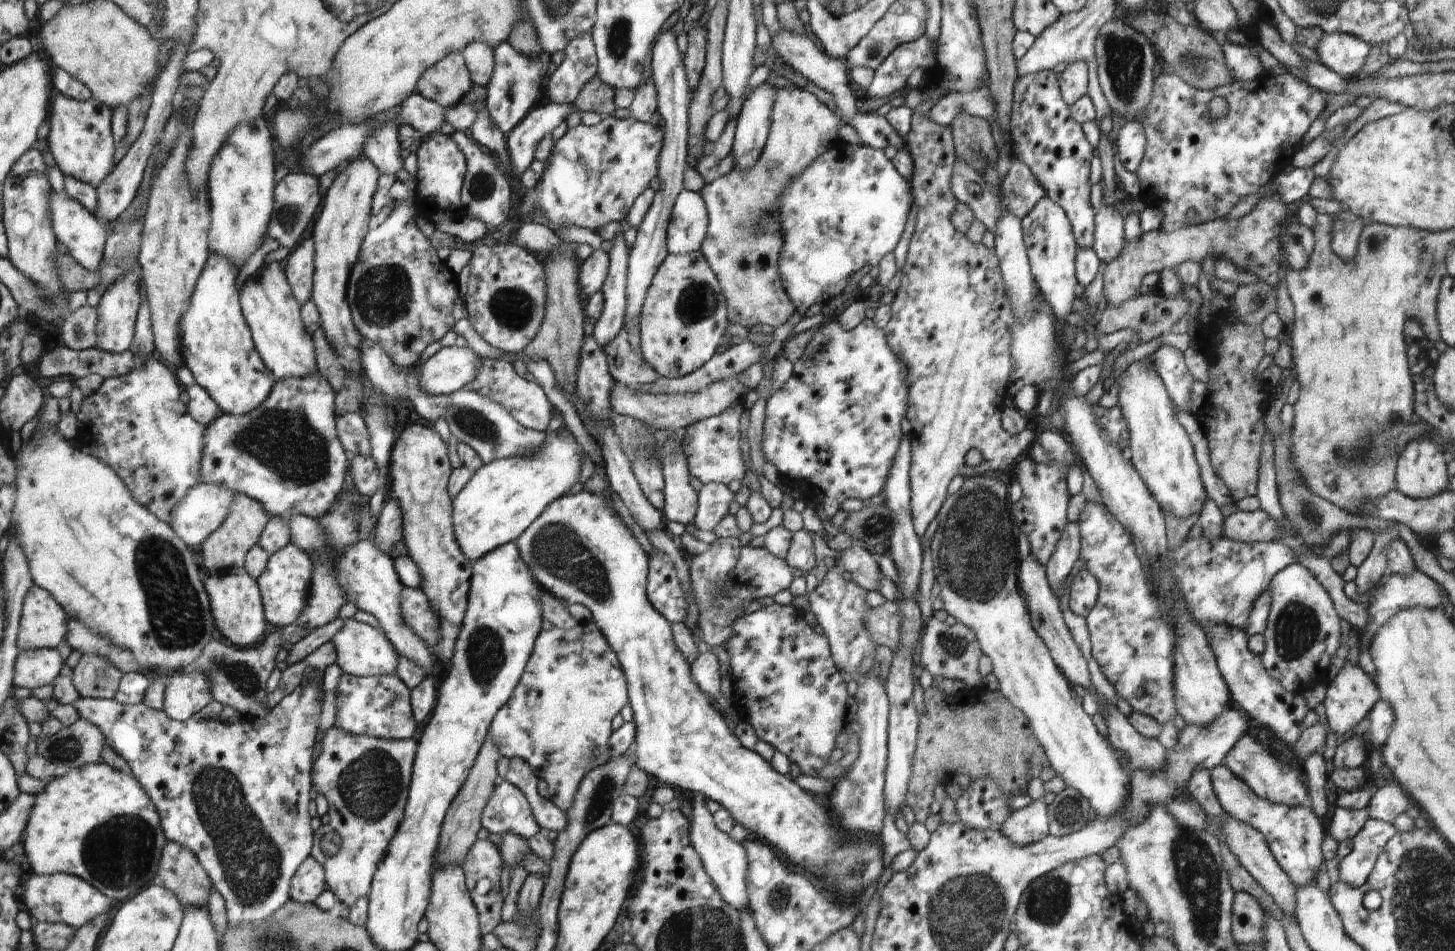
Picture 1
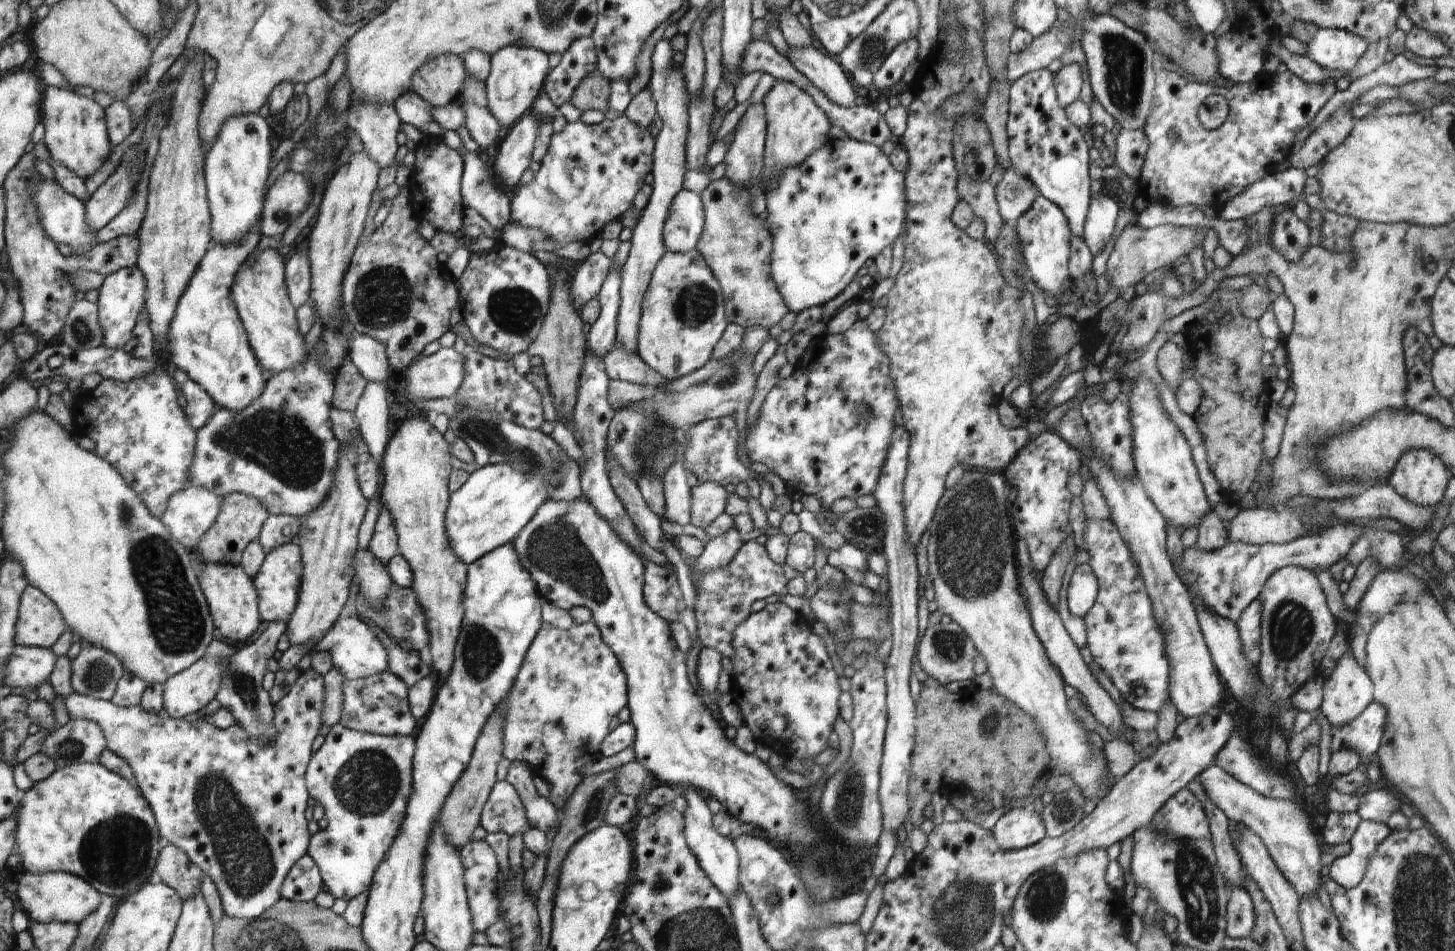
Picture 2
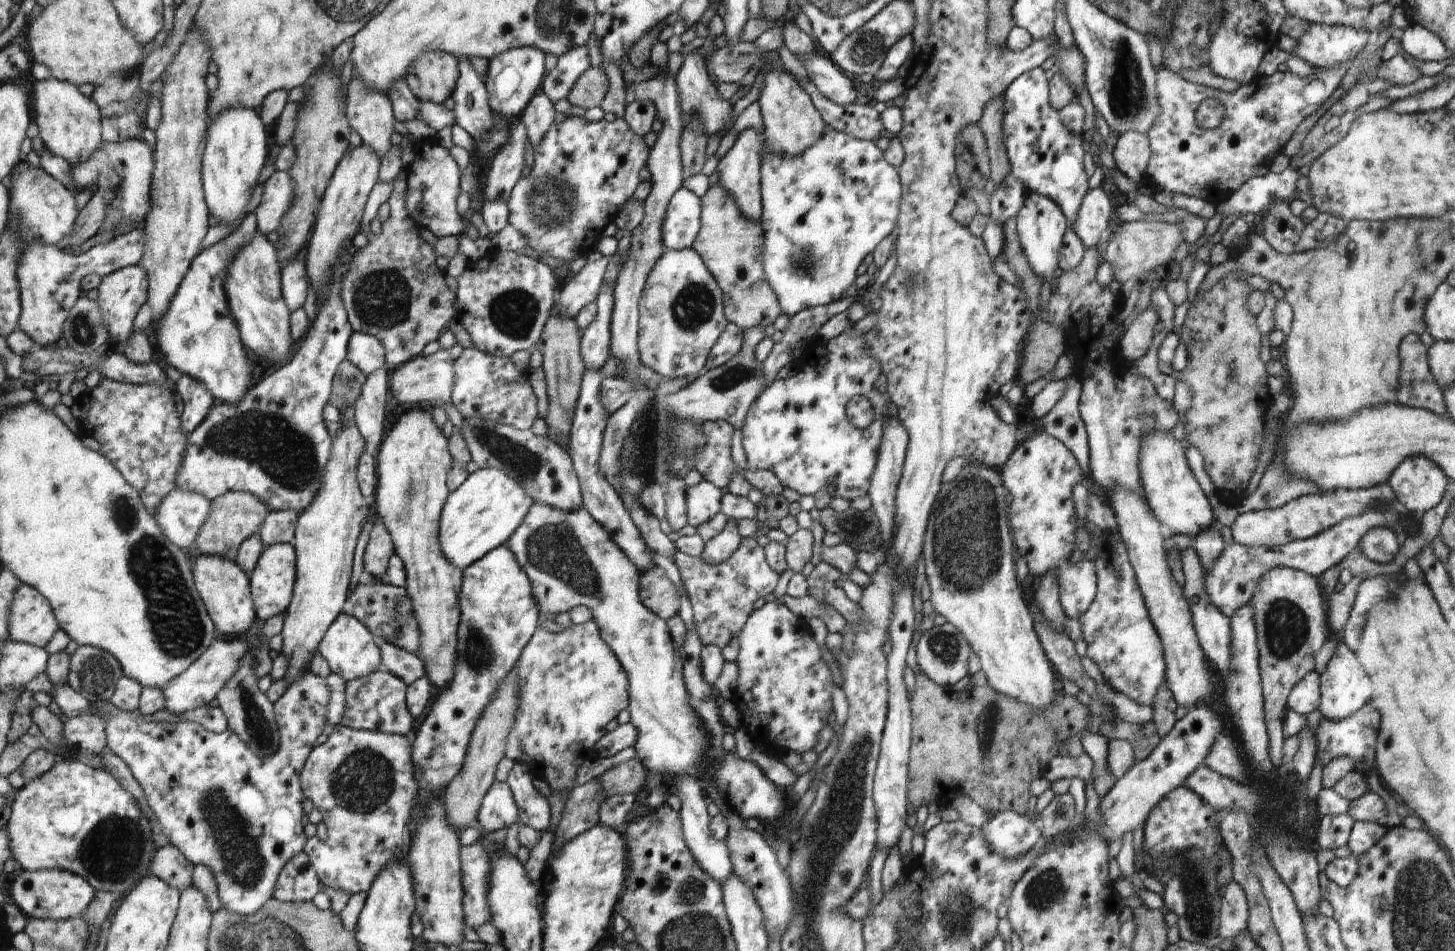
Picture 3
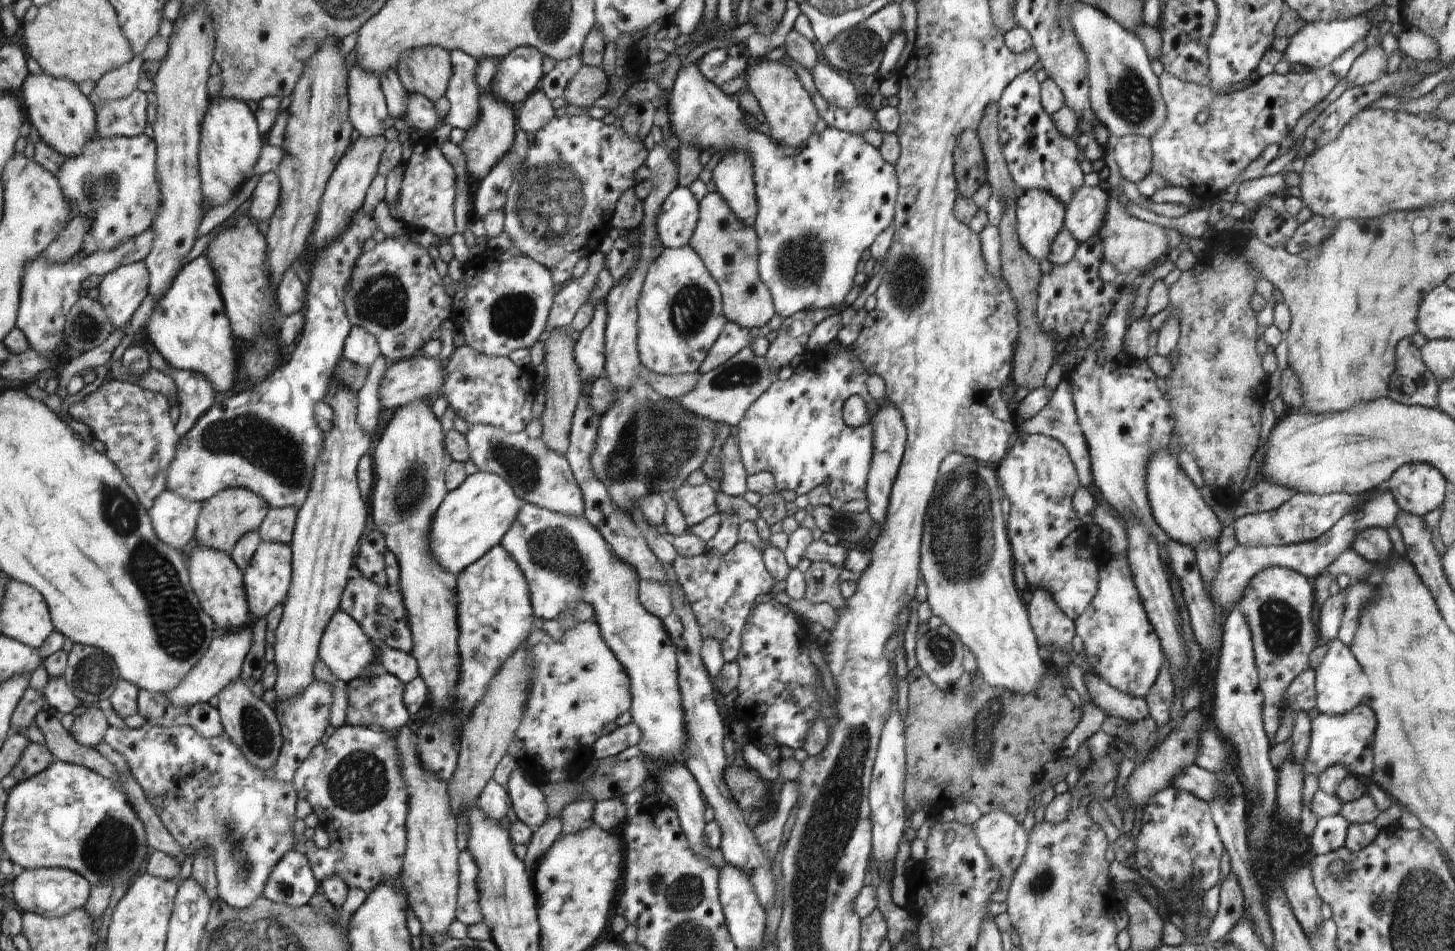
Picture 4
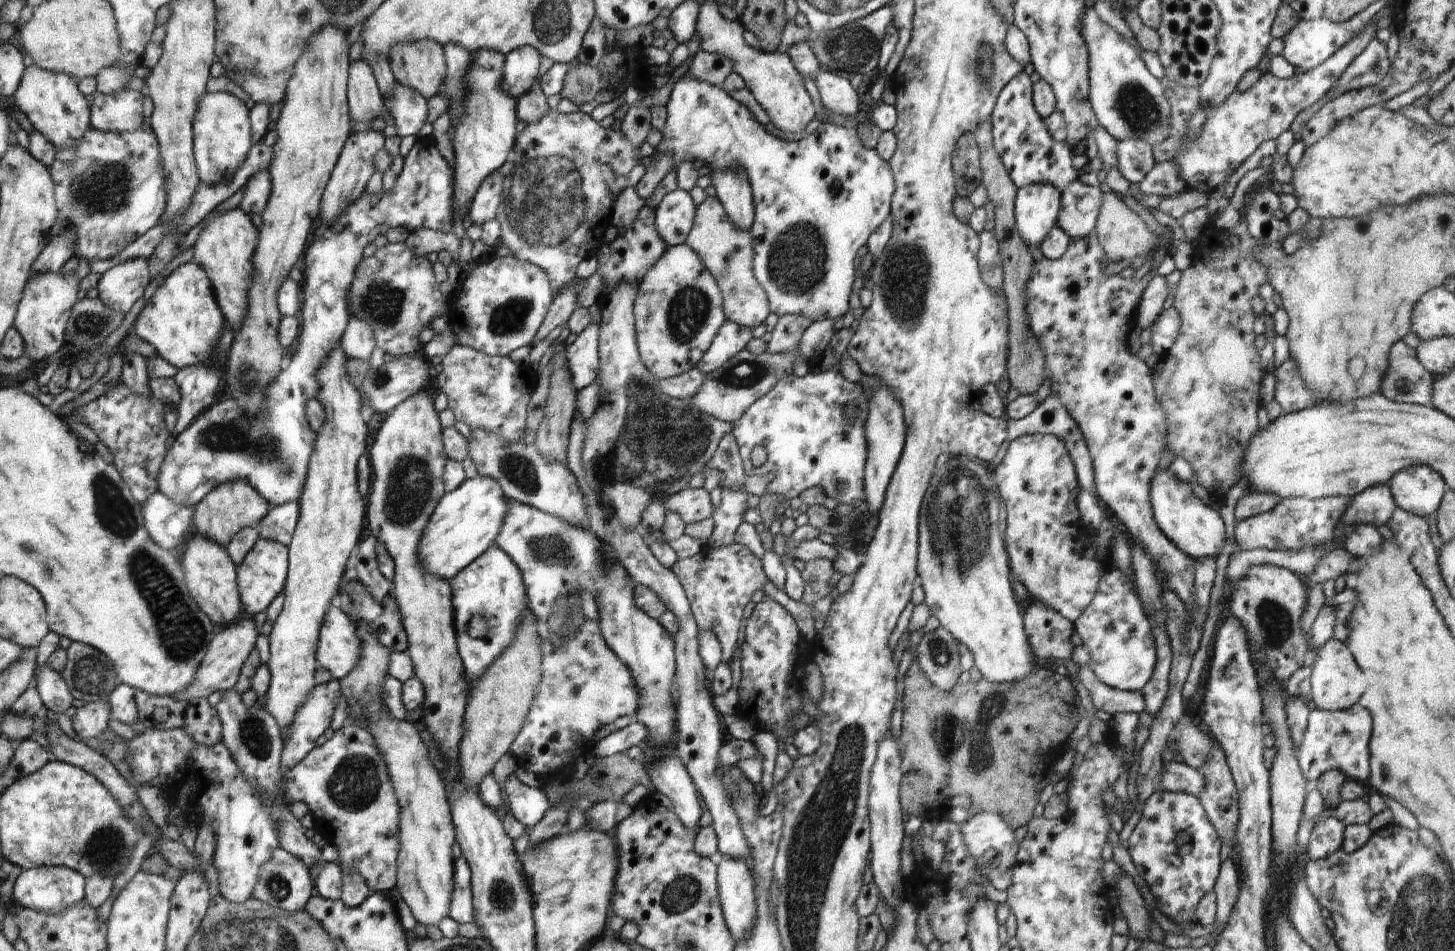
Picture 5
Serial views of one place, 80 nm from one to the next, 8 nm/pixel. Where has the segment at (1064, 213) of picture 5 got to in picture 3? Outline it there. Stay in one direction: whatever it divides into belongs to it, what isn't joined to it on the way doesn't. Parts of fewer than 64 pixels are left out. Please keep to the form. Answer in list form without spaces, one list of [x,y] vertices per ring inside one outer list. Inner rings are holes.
[[[1101,187],[1088,189],[1084,194],[1073,224],[1073,231],[1085,248],[1096,248],[1100,233],[1108,228],[1110,216],[1116,209],[1110,200]]]

